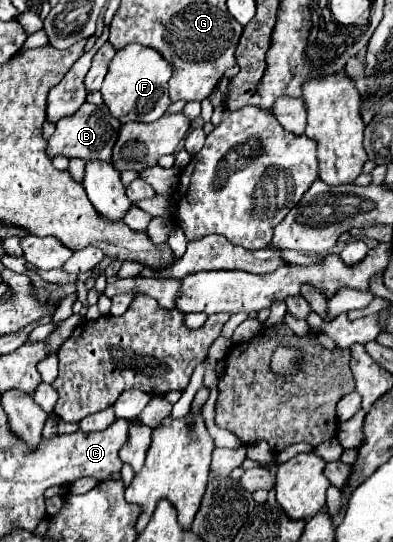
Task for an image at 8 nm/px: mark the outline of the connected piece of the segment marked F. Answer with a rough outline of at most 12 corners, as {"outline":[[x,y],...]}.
{"outline":[[151,47],[115,53],[101,85],[121,123],[169,107],[169,63]]}

